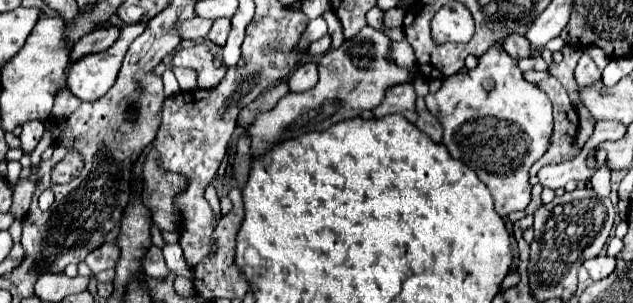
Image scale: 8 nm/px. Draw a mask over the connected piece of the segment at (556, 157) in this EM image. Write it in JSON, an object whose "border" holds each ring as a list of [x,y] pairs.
{"border":[[[556,78],[542,80],[542,82],[538,82],[538,86],[540,86],[540,90],[544,90],[548,94],[548,98],[554,104],[554,132],[550,138],[550,148],[546,150],[542,160],[538,160],[530,168],[530,176],[534,176],[538,172],[538,168],[542,168],[546,164],[564,162],[564,160],[570,160],[576,156],[572,142],[574,142],[576,130],[578,130],[578,114],[576,114],[574,104],[568,98],[568,92]]]}

